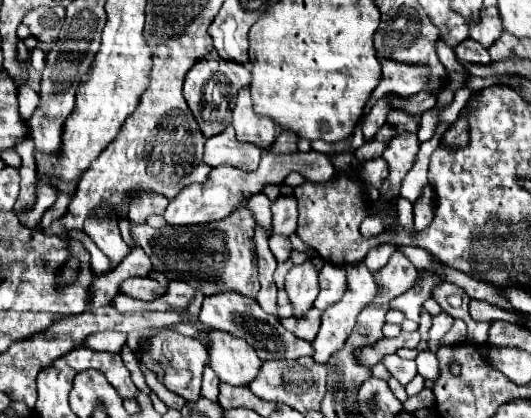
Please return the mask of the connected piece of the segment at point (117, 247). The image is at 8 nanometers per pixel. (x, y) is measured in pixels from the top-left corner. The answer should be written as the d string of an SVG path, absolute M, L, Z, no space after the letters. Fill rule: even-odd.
M104 207L98 209L98 215L92 215L86 221L82 231L112 259L112 263L116 267L116 263L122 261L130 253L130 247L124 243L118 225L114 225L112 221L100 219L100 217L106 217L106 215L108 215L108 211Z

